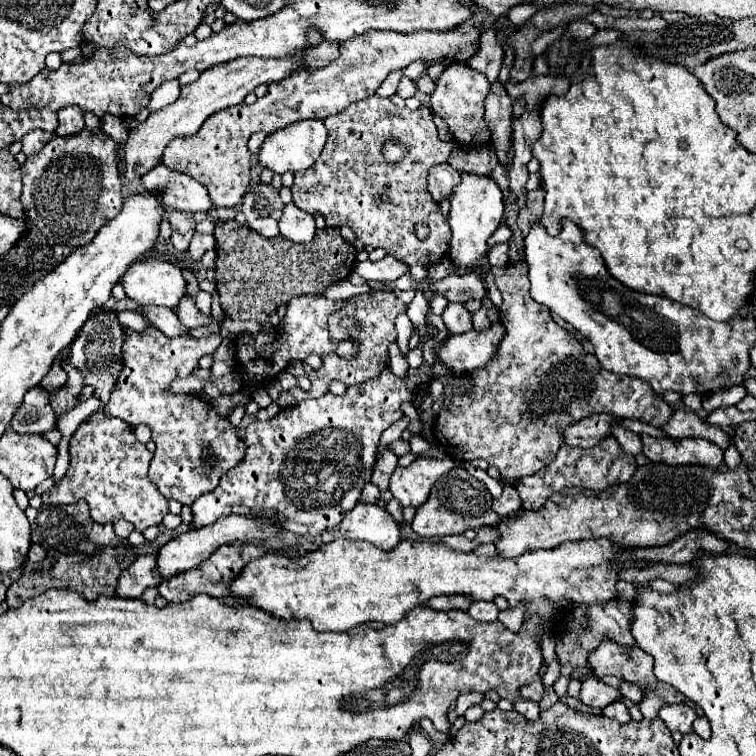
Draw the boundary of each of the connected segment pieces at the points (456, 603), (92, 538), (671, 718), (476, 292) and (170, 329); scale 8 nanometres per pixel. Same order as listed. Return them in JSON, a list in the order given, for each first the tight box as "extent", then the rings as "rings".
[{"extent":[425,595,471,611],"rings":[[[451,595],[451,597],[435,597],[435,599],[429,599],[425,605],[431,607],[431,609],[435,609],[435,611],[453,611],[453,609],[467,611],[467,607],[471,603],[467,603],[467,599],[463,599],[463,595]]]},{"extent":[25,501,119,553],"rings":[[[79,501],[75,505],[43,505],[41,509],[27,507],[25,515],[31,523],[31,541],[39,543],[45,549],[69,547],[69,549],[77,549],[81,553],[95,553],[103,547],[113,547],[119,543],[117,535],[113,533],[111,523],[99,525],[99,523],[91,521],[85,501]]]},{"extent":[659,703,698,734],"rings":[[[679,703],[679,705],[671,705],[671,707],[663,707],[659,711],[659,717],[663,719],[663,723],[667,725],[667,729],[671,733],[680,732],[687,734],[693,731],[693,722],[698,715],[686,703]]]},{"extent":[429,271,485,303],"rings":[[[477,271],[467,275],[455,275],[455,273],[447,275],[445,279],[431,283],[429,291],[447,297],[447,301],[459,301],[459,303],[467,303],[471,299],[483,299],[485,295],[485,287]]]},{"extent":[137,305,187,337],"rings":[[[151,305],[151,307],[137,307],[137,311],[141,311],[147,317],[147,321],[153,327],[161,329],[167,337],[179,337],[179,335],[187,333],[187,329],[183,325],[179,325],[179,319],[177,319],[175,311],[169,309],[169,307]]]}]

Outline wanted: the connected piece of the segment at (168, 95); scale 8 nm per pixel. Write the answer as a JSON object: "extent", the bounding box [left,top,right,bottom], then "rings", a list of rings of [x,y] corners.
{"extent":[147,79,181,113],"rings":[[[177,79],[163,83],[161,87],[157,87],[157,89],[153,91],[151,101],[149,101],[149,105],[147,105],[147,111],[149,111],[149,113],[155,113],[157,109],[173,103],[173,101],[179,97],[179,93],[181,93],[181,83],[179,83]]]}

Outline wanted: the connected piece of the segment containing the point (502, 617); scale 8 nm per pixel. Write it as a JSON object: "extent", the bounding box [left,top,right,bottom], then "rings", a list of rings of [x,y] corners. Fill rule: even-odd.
{"extent":[499,607,523,633],"rings":[[[519,607],[501,611],[501,613],[499,613],[499,621],[501,621],[509,631],[515,633],[515,631],[521,629],[521,623],[523,623],[523,611],[519,611]]]}

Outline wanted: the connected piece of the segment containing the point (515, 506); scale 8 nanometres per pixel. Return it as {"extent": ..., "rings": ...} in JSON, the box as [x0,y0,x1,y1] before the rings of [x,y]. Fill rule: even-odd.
{"extent":[491,485,521,515],"rings":[[[505,485],[501,497],[493,501],[491,509],[493,509],[497,515],[509,515],[509,513],[519,511],[519,509],[521,509],[521,503],[519,503],[519,493],[515,491],[515,487],[513,487],[513,485]]]}

